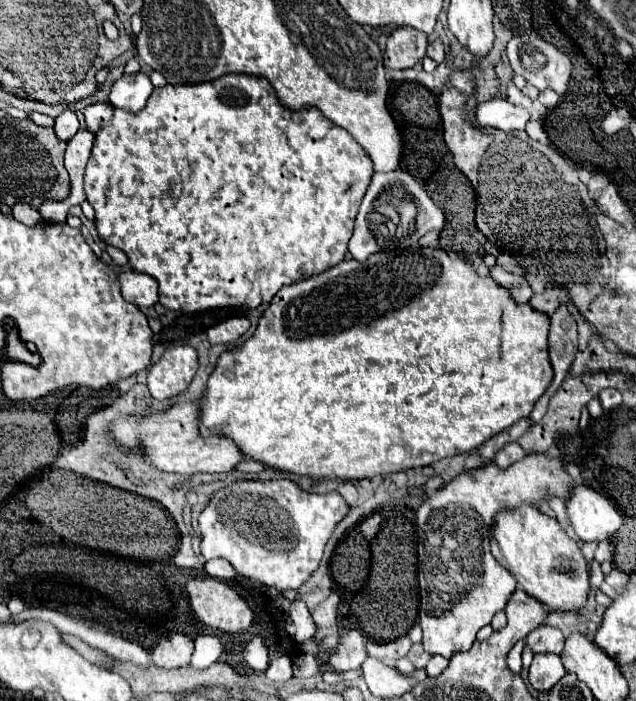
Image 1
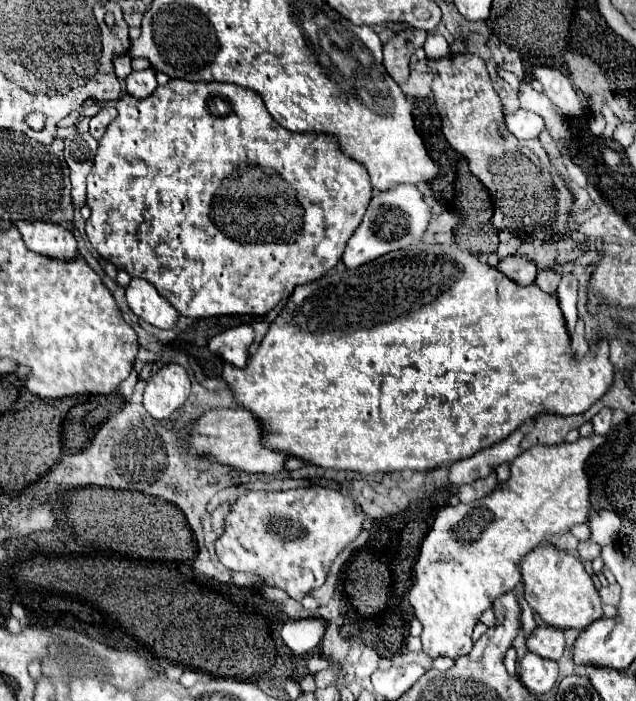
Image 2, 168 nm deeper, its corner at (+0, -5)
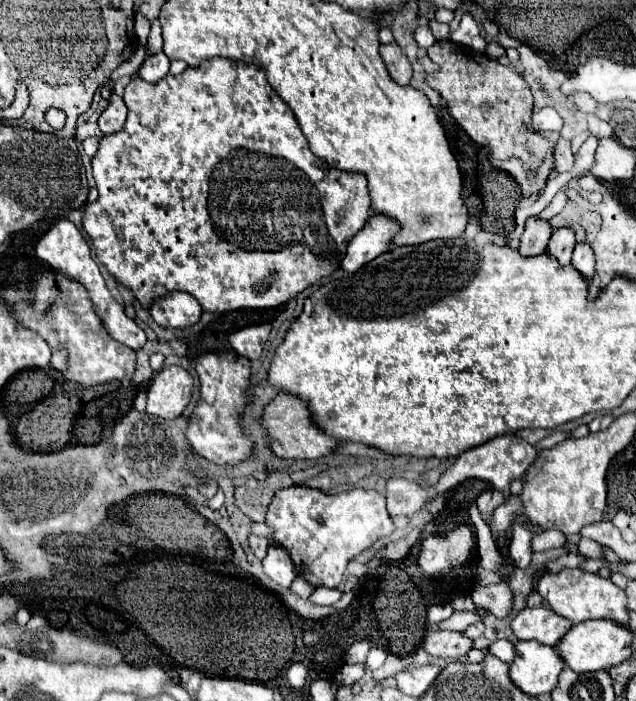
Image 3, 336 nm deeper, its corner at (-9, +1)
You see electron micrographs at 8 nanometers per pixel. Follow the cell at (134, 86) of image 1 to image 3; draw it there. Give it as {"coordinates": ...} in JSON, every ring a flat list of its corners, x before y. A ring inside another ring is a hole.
{"coordinates":[[159,51,159,53,155,53,155,55,151,55,151,57,145,59,145,63,143,63,141,69,139,69,139,77,143,77,145,81,155,83,155,81,159,81,163,75,169,73,169,63,171,63,171,61,165,57,165,53]]}

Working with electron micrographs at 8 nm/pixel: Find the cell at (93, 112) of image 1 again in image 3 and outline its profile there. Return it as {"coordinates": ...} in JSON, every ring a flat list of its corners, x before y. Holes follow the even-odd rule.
{"coordinates":[[111,93,111,99,109,99,109,107,101,113,99,117,99,129,103,131,103,135,111,135,111,133,117,133,123,129,125,125,125,119,127,119,127,107,125,107,125,101]]}

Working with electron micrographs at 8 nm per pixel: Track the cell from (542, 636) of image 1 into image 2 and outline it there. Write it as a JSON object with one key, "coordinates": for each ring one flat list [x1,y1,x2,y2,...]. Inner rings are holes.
{"coordinates":[[542,625,542,627,534,629,534,633,526,641,526,645,532,653,558,661,562,657,562,651,564,651,564,633,560,629]]}

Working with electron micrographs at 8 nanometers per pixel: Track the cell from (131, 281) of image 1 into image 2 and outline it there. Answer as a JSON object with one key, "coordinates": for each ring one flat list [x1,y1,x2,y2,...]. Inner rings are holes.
{"coordinates":[[130,279,126,287,126,299,130,309,144,319,146,323,160,327,160,329,172,329,178,321,178,313,174,307,170,307,164,299,160,299,158,291,152,283,146,279]]}

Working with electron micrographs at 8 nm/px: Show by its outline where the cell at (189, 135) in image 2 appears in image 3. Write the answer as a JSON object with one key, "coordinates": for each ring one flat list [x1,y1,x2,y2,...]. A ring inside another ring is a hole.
{"coordinates":[[213,57,209,61,203,61,199,67,187,67,181,75,167,75,157,83,147,83,141,77,133,77,125,87,123,99,129,109,125,127,115,135,105,135,99,141,97,155,93,157,93,177,99,197,97,201,85,205,85,233,91,239,97,261,105,265,109,275,119,285,125,285,145,309,173,291,191,293,201,301,201,307,211,313,279,307,297,297,309,285,339,269,347,243,365,227,371,213,371,199,367,193,365,177,355,173,339,173,337,169,323,165,323,161,311,153,293,111,269,85,263,69,243,61]]}

